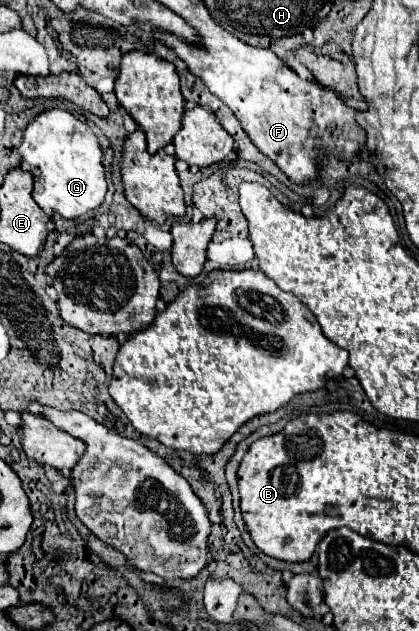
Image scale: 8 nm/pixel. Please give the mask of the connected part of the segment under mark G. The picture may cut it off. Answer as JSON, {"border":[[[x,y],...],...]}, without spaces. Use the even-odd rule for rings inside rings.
{"border":[[[59,108],[41,112],[27,126],[19,152],[35,178],[33,198],[47,214],[59,212],[63,218],[71,220],[103,204],[107,180],[99,140],[93,130],[71,112]]]}

